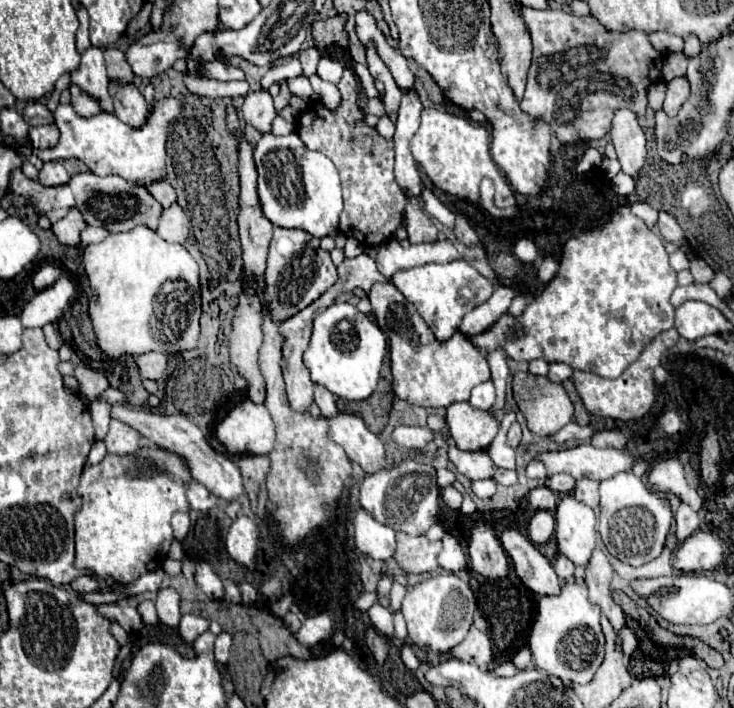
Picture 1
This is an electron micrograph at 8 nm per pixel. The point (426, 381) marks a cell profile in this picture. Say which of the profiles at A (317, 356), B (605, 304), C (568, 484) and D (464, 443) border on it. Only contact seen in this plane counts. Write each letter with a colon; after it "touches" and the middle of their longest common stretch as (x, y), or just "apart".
A: touches (382, 333)
B: touches (476, 347)
C: apart
D: touches (456, 401)

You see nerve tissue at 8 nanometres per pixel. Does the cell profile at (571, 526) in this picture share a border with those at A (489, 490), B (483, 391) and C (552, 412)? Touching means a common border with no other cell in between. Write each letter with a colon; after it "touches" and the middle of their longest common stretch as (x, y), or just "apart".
A: apart
B: apart
C: apart

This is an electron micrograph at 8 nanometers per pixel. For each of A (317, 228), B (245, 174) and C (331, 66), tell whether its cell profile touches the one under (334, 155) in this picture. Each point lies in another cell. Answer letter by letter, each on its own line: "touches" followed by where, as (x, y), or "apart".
A: touches (334, 167)
B: apart
C: touches (342, 75)

